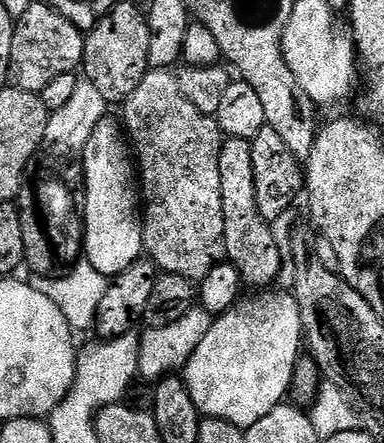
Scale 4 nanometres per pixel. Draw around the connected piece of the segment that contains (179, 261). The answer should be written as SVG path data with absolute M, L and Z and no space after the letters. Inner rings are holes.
M167 70L148 71L147 76L141 78L141 86L133 90L122 108L121 120L137 157L137 172L141 177L141 200L145 205L142 209L143 251L146 259L152 265L155 263L160 273L202 282L209 270L213 270L227 255L227 244L223 241L225 222L219 169L219 155L225 137L219 121L216 117L201 114L201 110L197 110L197 106L181 94L178 79Z

